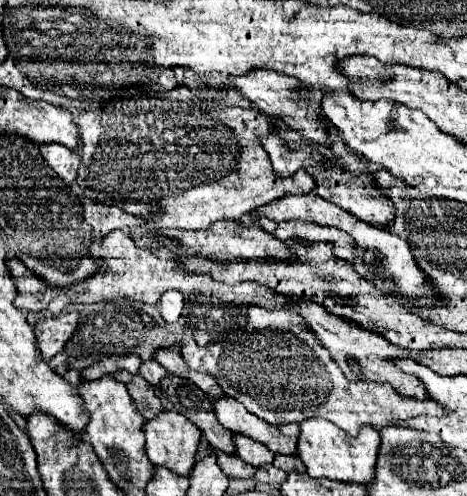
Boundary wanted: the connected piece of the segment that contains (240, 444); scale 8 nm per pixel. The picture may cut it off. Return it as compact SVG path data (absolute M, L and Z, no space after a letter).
M234 435L234 443L238 447L238 457L254 467L260 467L260 465L266 465L266 463L272 463L274 461L274 453L272 451L266 451L266 447L254 443L252 439L246 439L244 435Z

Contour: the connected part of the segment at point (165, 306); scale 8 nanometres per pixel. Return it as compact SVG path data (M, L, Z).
M166 291L160 299L160 315L166 323L174 323L180 319L184 309L184 297L178 291Z

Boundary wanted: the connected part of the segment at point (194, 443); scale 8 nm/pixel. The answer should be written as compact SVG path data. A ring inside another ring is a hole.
M162 411L162 415L156 415L156 419L146 421L144 427L146 433L146 455L156 467L166 467L176 475L188 477L194 463L196 463L196 451L200 445L202 433L194 423L190 423L186 417L174 413L174 411Z

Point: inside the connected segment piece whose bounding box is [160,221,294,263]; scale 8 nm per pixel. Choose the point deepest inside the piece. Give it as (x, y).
(233, 240)

